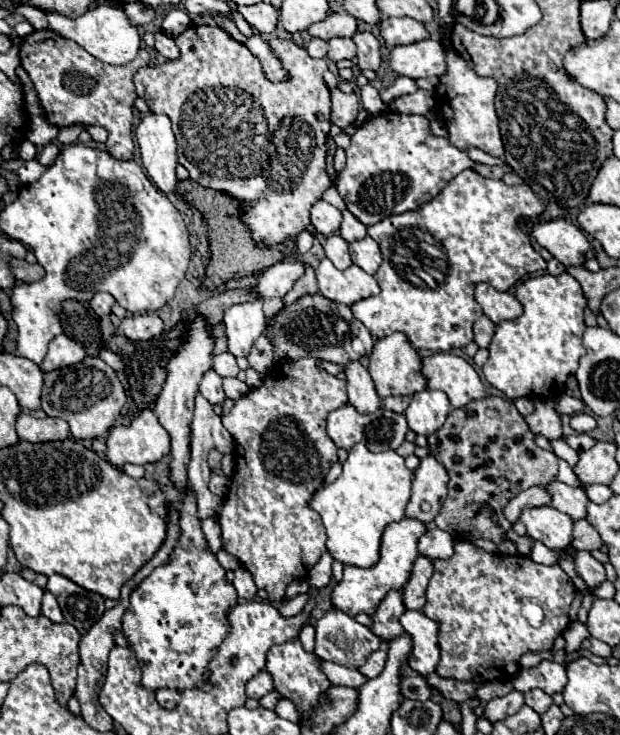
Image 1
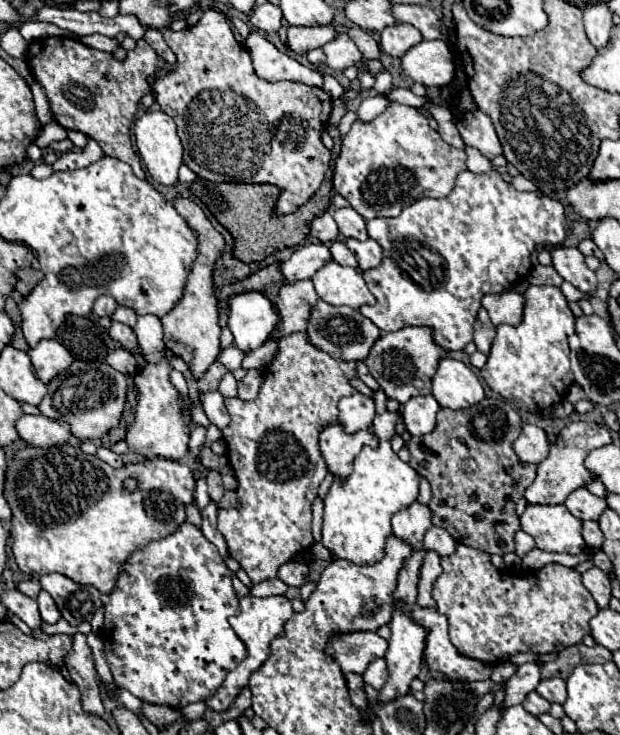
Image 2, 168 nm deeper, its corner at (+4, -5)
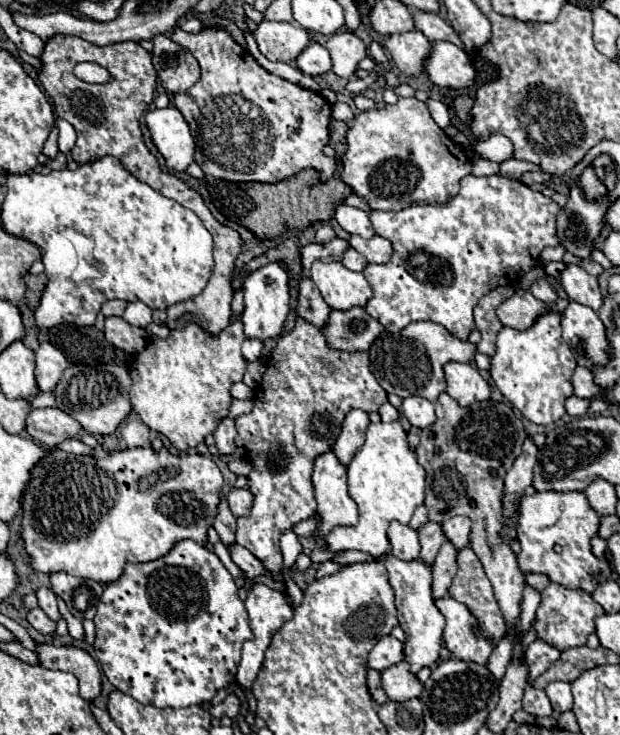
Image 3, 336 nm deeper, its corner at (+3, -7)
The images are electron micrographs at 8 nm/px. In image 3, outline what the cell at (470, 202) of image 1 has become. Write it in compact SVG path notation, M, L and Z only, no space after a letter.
M467 175L461 181L461 191L447 203L411 205L397 213L371 211L371 225L377 235L391 241L393 257L389 263L368 264L365 267L363 275L375 293L365 311L391 333L399 333L413 321L433 321L443 325L457 339L467 341L469 333L475 329L473 307L477 301L499 285L517 285L545 247L561 245L555 225L559 209L561 207L543 193L531 191L527 185L503 175Z

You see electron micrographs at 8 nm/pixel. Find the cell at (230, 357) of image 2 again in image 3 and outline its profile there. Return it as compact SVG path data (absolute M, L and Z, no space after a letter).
M245 339L245 343L243 343L243 357L247 361L257 361L259 355L261 355L261 347L263 347L261 341L247 341Z

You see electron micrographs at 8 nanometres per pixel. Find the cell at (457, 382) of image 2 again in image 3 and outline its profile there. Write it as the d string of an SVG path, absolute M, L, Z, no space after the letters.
M447 363L443 367L445 371L445 393L457 401L461 407L469 407L473 403L489 399L489 385L479 375L477 369L473 369L469 363Z

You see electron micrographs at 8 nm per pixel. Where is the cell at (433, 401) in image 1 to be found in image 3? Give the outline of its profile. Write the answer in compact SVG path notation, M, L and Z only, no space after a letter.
M407 397L407 399L403 399L401 413L409 419L409 423L413 427L419 427L419 429L427 429L427 427L431 427L435 423L433 403L429 403L423 397Z

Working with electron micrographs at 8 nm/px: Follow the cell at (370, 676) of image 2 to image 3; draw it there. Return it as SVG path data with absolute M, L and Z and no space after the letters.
M405 661L381 671L381 687L391 701L407 701L411 697L419 697L423 691L421 681L409 671Z

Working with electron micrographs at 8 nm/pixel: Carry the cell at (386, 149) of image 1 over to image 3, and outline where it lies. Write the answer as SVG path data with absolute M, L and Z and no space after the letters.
M415 97L399 99L395 105L387 105L383 109L363 111L349 123L341 179L373 211L401 211L411 203L445 203L459 193L459 183L469 173L471 161L467 155L437 127L427 105Z

